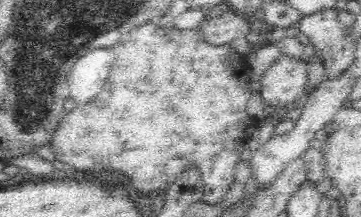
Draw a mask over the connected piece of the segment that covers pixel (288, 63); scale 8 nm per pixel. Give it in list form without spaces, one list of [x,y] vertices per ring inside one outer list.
[[[281,55],[263,72],[259,81],[262,84],[259,95],[266,109],[274,109],[277,113],[286,105],[292,106],[305,93],[304,59],[292,61]]]

